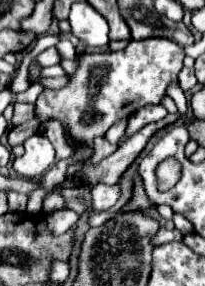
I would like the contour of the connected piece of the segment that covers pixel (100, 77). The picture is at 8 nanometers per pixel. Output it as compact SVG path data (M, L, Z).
M150 37L150 39L142 39L142 41L130 41L126 49L122 51L108 51L108 53L86 53L82 55L80 67L74 75L70 75L70 83L64 89L44 89L36 101L36 113L38 113L38 121L44 119L58 119L68 133L72 135L72 139L80 141L80 143L92 143L94 137L104 135L114 121L122 119L122 117L130 117L134 111L138 111L142 105L148 103L160 103L162 95L166 93L166 87L170 81L174 81L178 77L178 71L182 69L182 47L176 45L170 39L160 39L160 37Z

